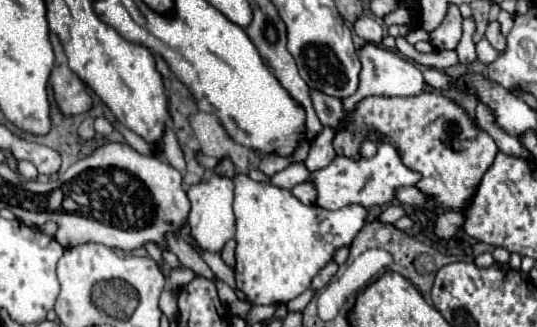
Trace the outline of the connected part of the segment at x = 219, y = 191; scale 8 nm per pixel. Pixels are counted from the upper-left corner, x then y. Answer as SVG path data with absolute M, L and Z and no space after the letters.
M213 171L211 179L201 181L197 185L191 185L187 189L189 201L191 201L191 213L189 213L189 227L197 243L201 243L203 249L219 253L223 245L235 235L235 215L231 209L233 203L233 179L219 175Z

